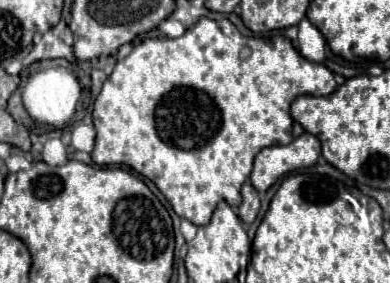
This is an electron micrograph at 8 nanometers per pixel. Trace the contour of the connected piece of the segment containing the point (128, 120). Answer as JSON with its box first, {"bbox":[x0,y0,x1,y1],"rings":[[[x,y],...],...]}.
{"bbox":[92,18,336,226],"rings":[[[200,18],[192,28],[186,30],[184,36],[174,38],[174,40],[172,38],[146,38],[138,46],[134,46],[134,50],[126,58],[116,62],[116,68],[106,78],[106,82],[104,82],[96,102],[94,102],[94,110],[92,110],[94,128],[96,128],[96,146],[92,150],[92,160],[98,166],[108,166],[108,164],[126,164],[126,166],[130,166],[132,170],[136,170],[138,174],[142,174],[144,178],[152,180],[158,186],[158,190],[166,196],[172,210],[180,218],[186,218],[196,226],[204,226],[204,224],[210,222],[210,216],[212,216],[212,212],[214,212],[214,208],[216,208],[216,204],[220,200],[228,202],[232,208],[236,208],[242,202],[240,188],[248,180],[248,176],[252,172],[254,156],[262,148],[290,144],[290,140],[292,140],[292,118],[290,118],[292,100],[296,96],[300,96],[300,94],[326,96],[326,94],[330,94],[334,90],[336,90],[334,74],[324,64],[316,64],[316,62],[310,62],[310,60],[302,58],[288,38],[284,38],[284,36],[274,36],[270,40],[248,38],[248,36],[242,36],[238,32],[238,28],[226,18],[222,18],[222,20]]]}

